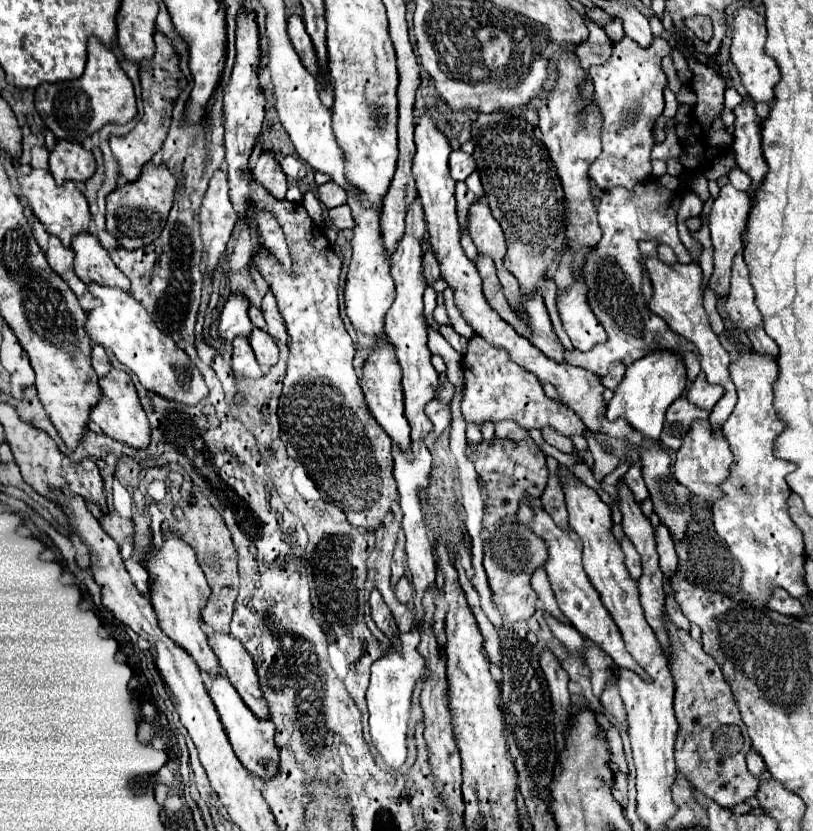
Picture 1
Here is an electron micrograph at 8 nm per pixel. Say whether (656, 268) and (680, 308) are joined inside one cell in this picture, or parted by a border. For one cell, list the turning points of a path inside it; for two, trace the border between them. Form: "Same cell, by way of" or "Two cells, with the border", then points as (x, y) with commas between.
Same cell, by way of (663, 302)

